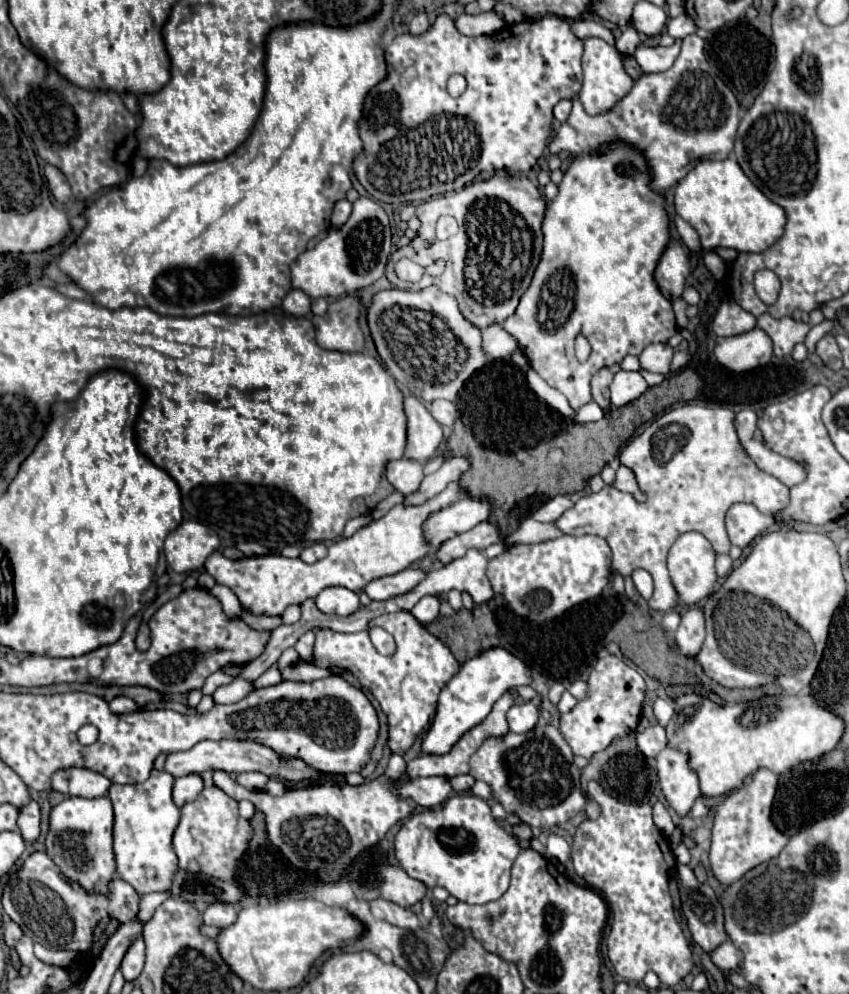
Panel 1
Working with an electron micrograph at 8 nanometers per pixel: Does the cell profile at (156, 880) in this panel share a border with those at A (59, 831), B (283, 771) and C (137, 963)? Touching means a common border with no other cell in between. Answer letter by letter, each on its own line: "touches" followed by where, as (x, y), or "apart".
A: touches (112, 833)
B: touches (170, 773)
C: apart

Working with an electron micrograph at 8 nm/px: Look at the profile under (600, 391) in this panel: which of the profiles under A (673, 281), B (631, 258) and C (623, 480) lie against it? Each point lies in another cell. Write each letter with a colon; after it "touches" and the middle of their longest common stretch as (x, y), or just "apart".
A: apart
B: touches (591, 379)
C: apart

